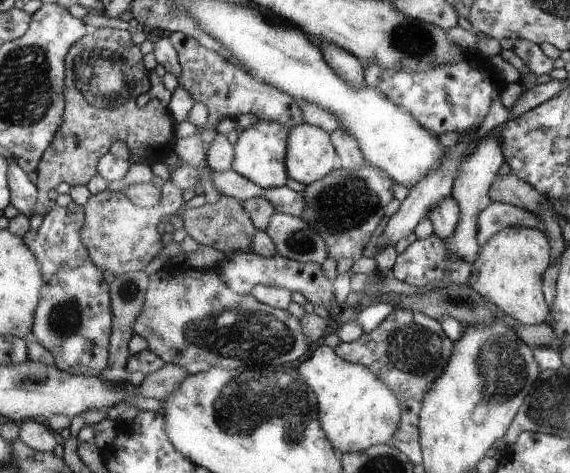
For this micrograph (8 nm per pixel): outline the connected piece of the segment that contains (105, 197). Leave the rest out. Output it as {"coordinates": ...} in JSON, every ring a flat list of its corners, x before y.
{"coordinates":[[169,178,161,187,160,201,154,207,140,207,124,192,104,190,92,194,84,206,85,220,81,229,81,240,92,263,103,272,110,271,115,276,130,272,144,272,148,263,164,249,160,245,162,234,158,232,158,223,163,217,177,212,183,202,183,190,177,187]]}

